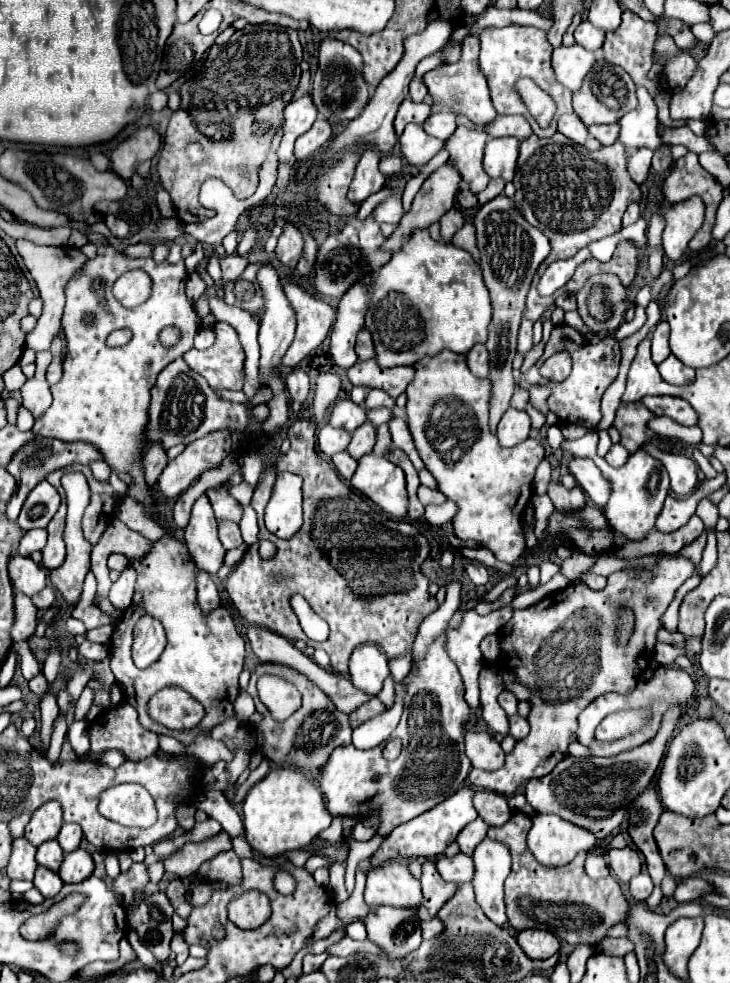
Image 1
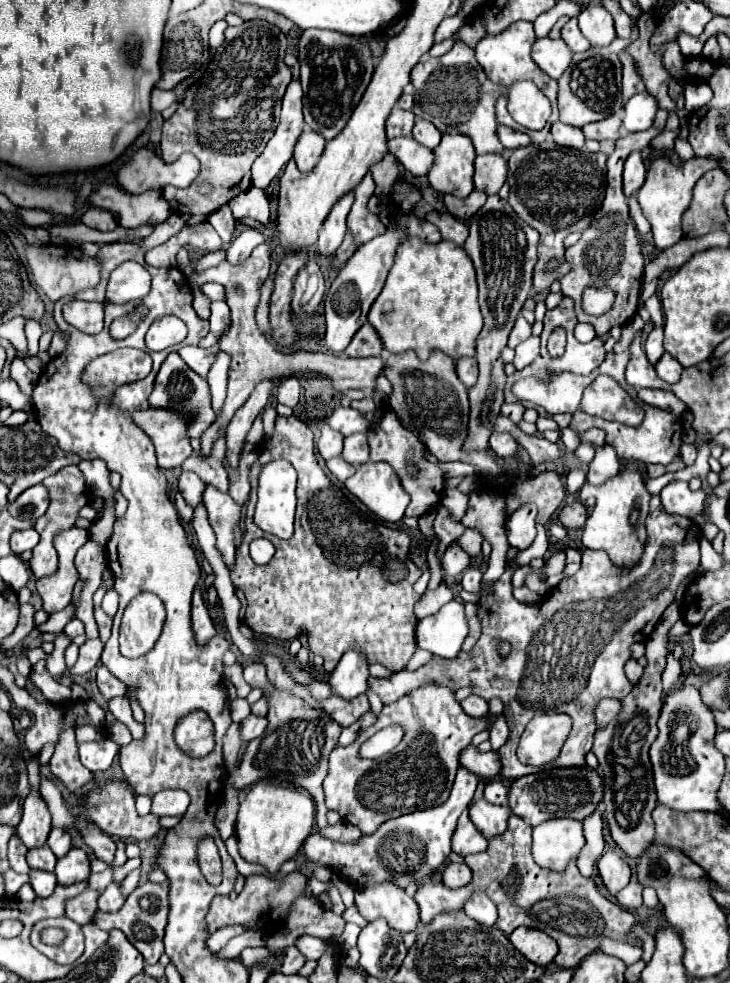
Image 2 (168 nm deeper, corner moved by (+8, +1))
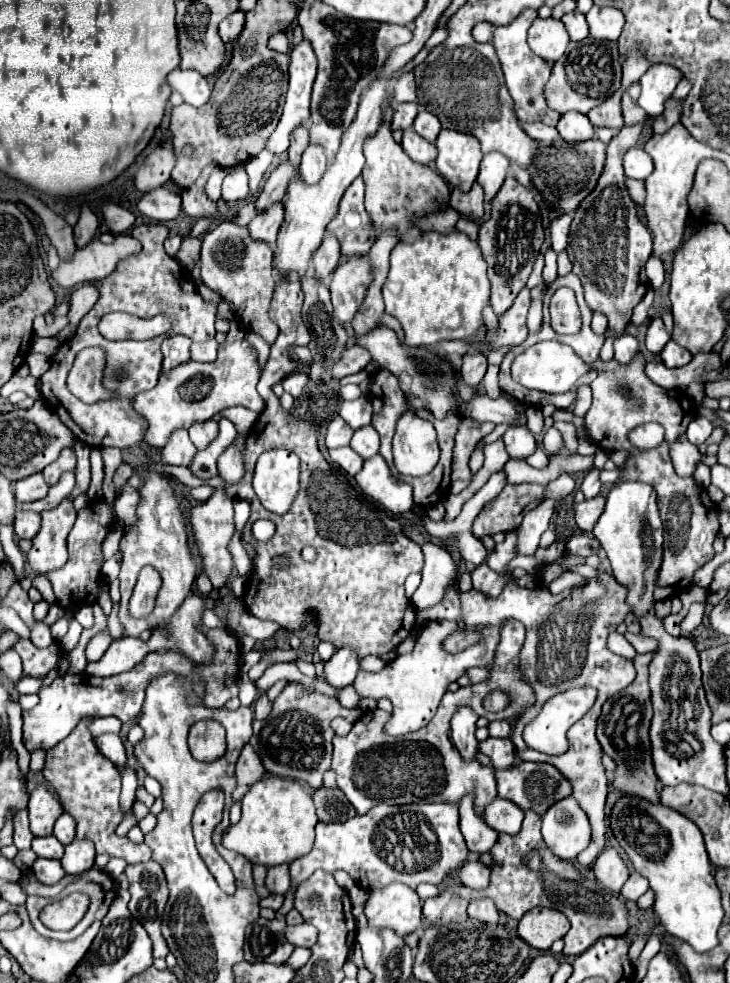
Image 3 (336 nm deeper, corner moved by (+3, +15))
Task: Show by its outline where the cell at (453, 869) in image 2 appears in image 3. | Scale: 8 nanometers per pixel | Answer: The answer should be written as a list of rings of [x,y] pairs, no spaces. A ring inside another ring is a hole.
[[[468,859],[466,865],[458,869],[458,879],[472,889],[484,889],[490,879],[490,869],[476,859]]]

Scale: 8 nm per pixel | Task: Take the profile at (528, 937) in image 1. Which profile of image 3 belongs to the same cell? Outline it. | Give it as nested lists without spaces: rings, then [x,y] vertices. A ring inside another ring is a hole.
[[[536,907],[526,913],[518,923],[518,935],[534,949],[548,951],[550,945],[564,937],[568,931],[568,919],[556,909]]]

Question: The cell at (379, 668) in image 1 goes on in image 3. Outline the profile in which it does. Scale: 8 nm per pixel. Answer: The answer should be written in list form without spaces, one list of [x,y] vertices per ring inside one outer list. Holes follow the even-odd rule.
[[[350,647],[338,649],[324,665],[326,681],[336,689],[352,685],[358,671],[360,671],[360,655]]]

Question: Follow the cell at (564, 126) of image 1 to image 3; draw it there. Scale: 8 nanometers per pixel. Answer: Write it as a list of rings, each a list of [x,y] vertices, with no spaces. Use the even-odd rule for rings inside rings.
[[[578,111],[564,113],[560,117],[556,129],[558,129],[560,137],[568,143],[580,143],[580,141],[594,137],[594,127],[590,125],[588,117],[584,113],[578,113]]]

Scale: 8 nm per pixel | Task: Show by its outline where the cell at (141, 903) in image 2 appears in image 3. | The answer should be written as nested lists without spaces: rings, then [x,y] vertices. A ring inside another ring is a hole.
[[[148,861],[140,865],[128,865],[126,877],[130,881],[130,903],[128,909],[136,921],[148,931],[154,943],[154,957],[166,957],[168,945],[162,937],[162,913],[168,901],[168,885],[164,871],[158,863]]]

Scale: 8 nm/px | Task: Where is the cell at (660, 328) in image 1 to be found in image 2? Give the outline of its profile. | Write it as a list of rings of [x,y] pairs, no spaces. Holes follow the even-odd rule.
[[[653,329],[645,341],[645,353],[649,363],[657,363],[661,359],[661,355],[665,353],[663,349],[663,329]]]

